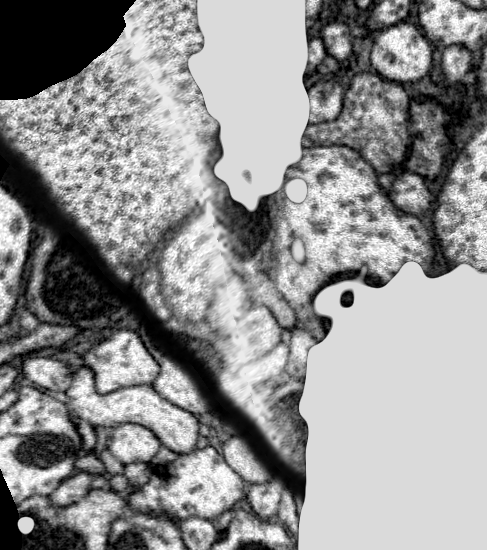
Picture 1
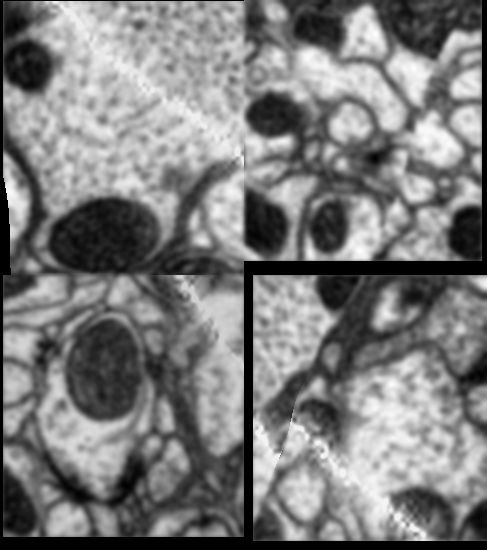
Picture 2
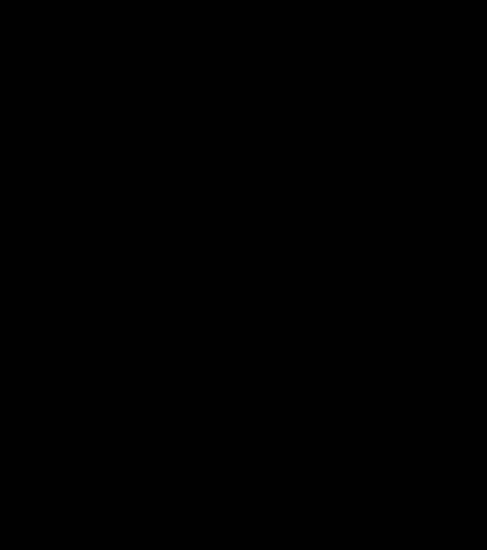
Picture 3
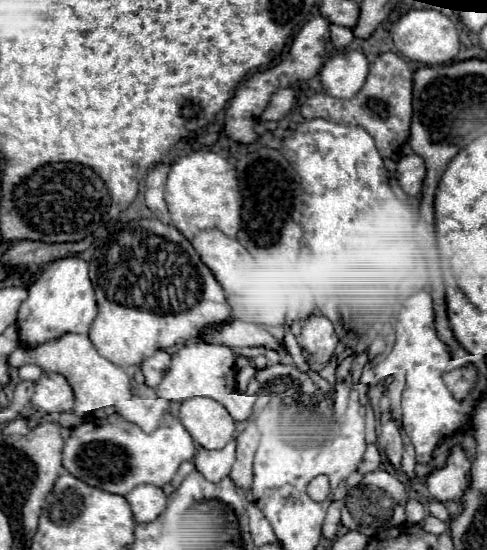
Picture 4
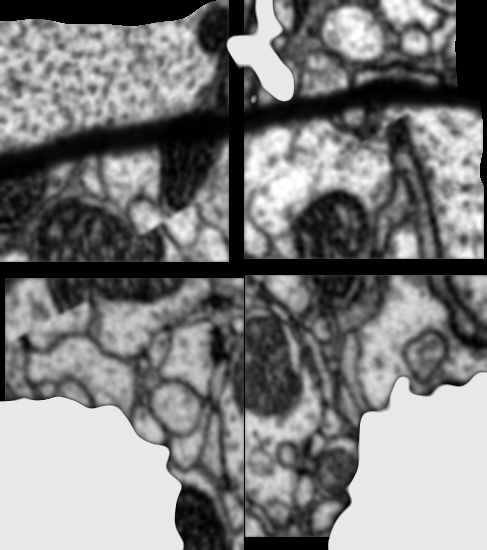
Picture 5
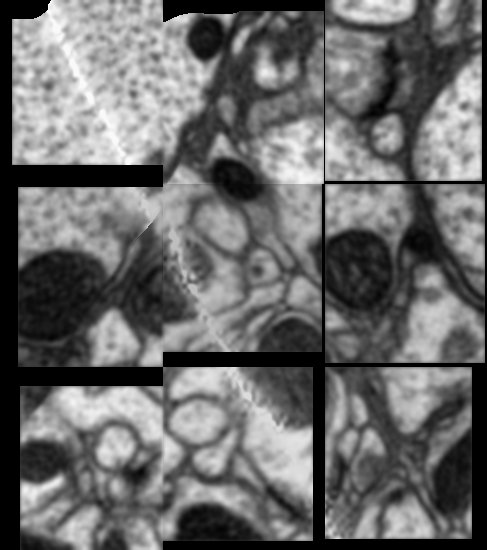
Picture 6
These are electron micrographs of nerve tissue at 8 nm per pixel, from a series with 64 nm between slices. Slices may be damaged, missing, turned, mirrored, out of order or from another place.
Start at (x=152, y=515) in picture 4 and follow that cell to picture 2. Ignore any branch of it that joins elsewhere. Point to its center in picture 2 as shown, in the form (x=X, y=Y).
(x=418, y=188)

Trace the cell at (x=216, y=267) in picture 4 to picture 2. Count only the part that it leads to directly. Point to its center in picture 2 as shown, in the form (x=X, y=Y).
(x=301, y=490)

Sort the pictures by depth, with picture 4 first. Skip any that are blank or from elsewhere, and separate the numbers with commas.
4, 5, 1, 6, 2

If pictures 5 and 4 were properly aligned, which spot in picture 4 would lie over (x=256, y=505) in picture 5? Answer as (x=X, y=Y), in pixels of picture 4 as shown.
(x=280, y=537)

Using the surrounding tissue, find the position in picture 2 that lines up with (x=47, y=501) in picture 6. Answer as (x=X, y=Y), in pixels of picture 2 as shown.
(x=270, y=157)

